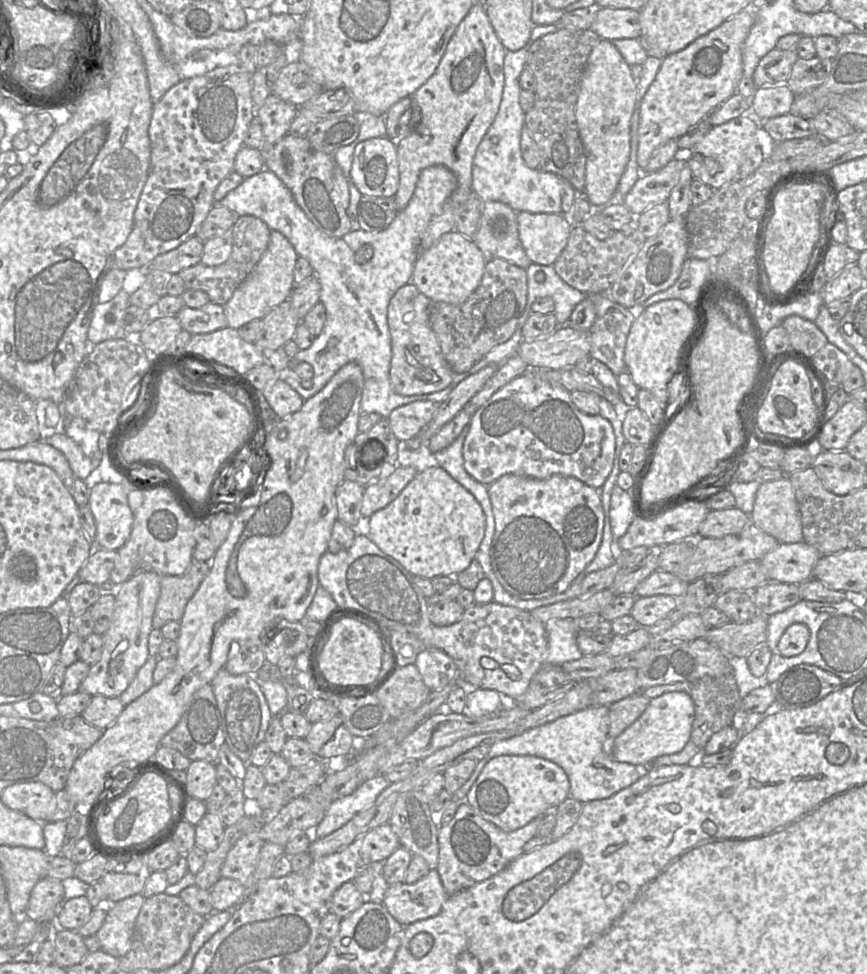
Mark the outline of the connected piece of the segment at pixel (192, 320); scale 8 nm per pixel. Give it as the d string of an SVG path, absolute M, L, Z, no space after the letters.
M212 302L198 309L184 306L177 313L177 317L182 329L191 335L210 333L228 327L223 306Z

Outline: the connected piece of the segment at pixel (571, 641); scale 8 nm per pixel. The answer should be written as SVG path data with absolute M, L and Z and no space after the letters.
M553 618L545 624L547 649L544 665L562 665L580 659L583 655L578 649L576 636L579 628L577 619Z

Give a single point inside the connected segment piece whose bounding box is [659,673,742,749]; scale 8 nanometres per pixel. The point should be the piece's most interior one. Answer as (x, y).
(716, 700)

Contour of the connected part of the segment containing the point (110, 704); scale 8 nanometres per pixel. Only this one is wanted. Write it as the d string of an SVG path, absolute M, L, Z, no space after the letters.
M95 695L80 715L92 726L105 730L117 719L123 709L124 705L119 697Z

